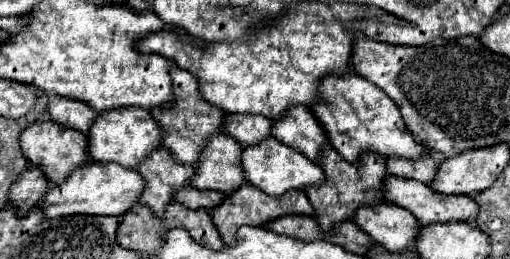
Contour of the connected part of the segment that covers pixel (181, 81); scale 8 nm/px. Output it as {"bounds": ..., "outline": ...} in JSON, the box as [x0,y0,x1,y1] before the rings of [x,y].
{"bounds":[151,68,227,166],"outline":[[[181,68],[173,70],[173,88],[177,92],[177,108],[173,108],[173,112],[151,112],[151,114],[157,116],[161,124],[165,124],[165,148],[169,148],[173,156],[177,156],[177,160],[181,160],[183,164],[195,166],[201,158],[201,152],[207,140],[215,134],[225,132],[223,126],[225,126],[227,112],[223,112],[221,108],[217,108],[215,104],[207,102],[201,96],[197,78],[187,70],[181,70]]]}

